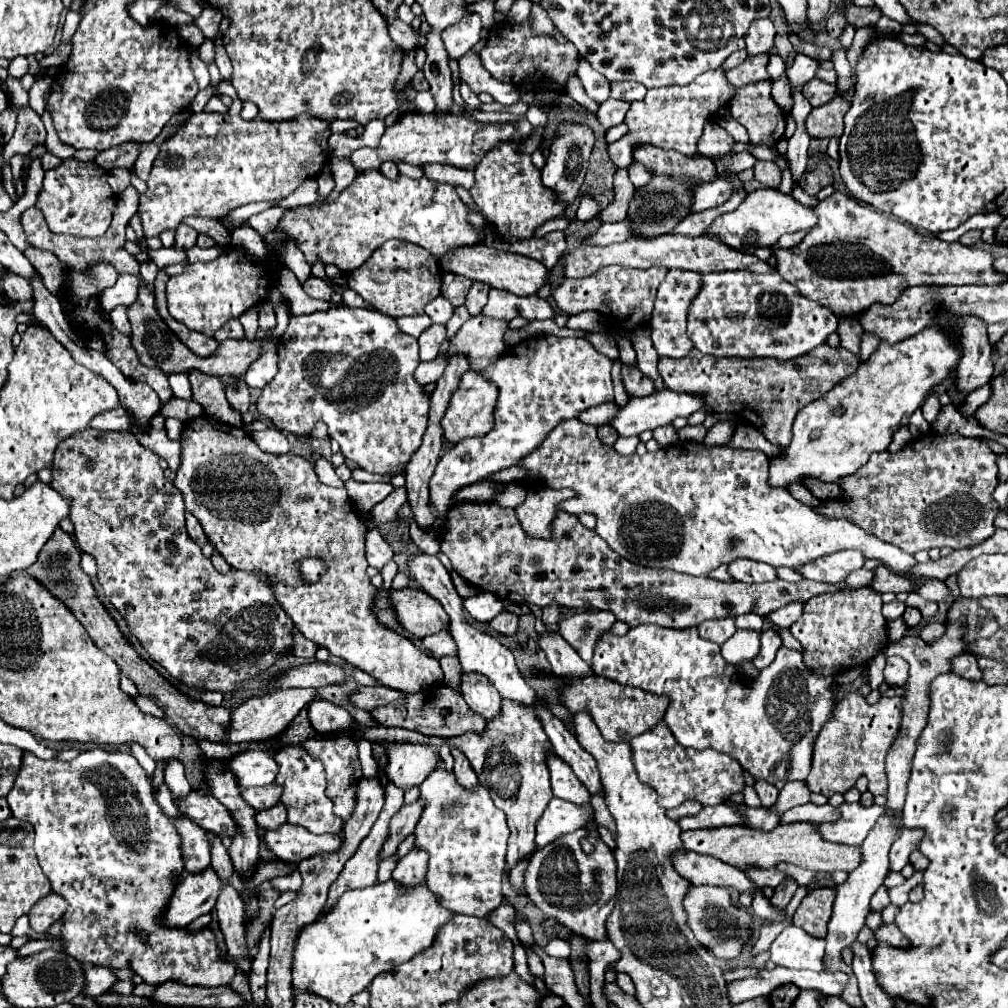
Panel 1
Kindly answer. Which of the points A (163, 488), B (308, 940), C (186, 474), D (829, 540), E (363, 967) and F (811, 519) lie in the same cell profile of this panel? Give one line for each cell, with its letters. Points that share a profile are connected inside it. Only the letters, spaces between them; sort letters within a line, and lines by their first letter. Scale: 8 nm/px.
A
B E
C
D F

